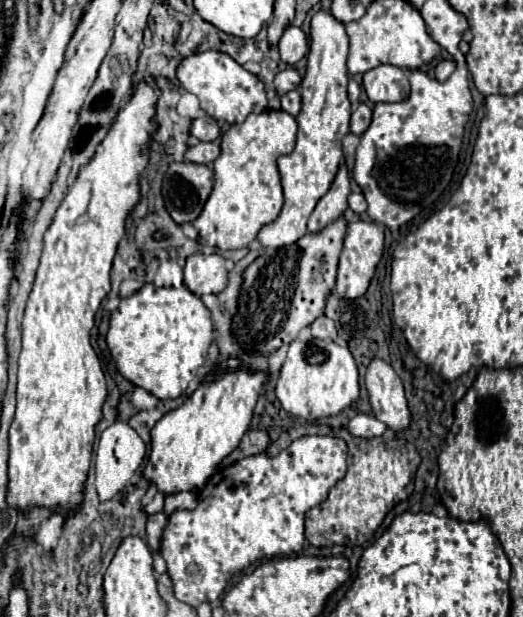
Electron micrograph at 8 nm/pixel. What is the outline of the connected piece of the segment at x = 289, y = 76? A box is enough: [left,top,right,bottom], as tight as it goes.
[275,67,303,95]

